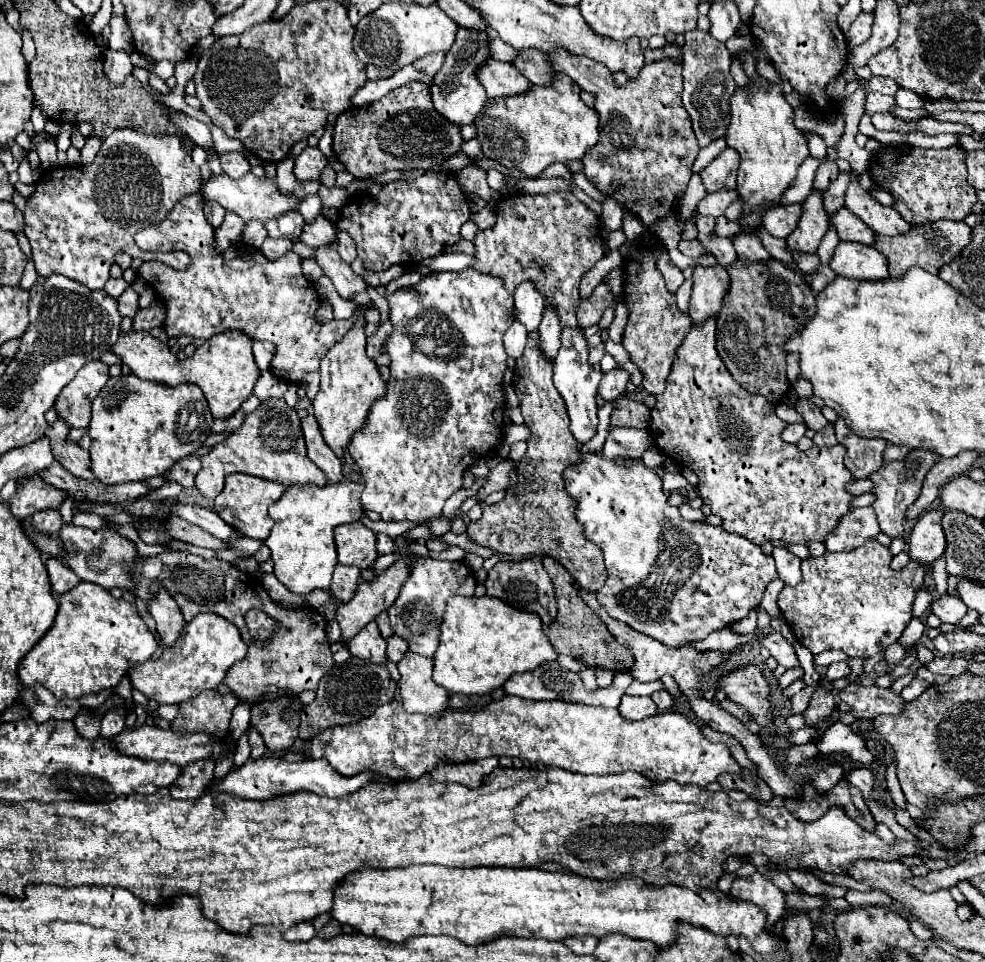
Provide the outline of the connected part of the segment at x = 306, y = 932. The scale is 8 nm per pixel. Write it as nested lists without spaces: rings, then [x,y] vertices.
[[[302,921],[284,933],[286,941],[308,941],[314,937],[314,925],[310,921]]]

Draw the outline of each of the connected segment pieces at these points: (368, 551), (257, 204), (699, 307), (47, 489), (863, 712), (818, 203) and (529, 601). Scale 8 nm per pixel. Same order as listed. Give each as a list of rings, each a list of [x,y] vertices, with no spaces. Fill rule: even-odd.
[[[364,523],[338,525],[336,531],[336,549],[338,563],[348,567],[368,567],[376,561],[376,535]]]
[[[226,173],[220,175],[210,175],[208,181],[202,181],[202,195],[206,199],[218,201],[226,211],[232,211],[236,215],[240,215],[244,221],[250,219],[258,219],[258,221],[268,221],[272,217],[282,215],[284,211],[294,211],[298,209],[298,199],[292,195],[282,195],[276,187],[276,181],[266,179],[266,177],[256,177],[254,173],[246,173],[240,179],[232,179],[226,177]]]
[[[694,265],[692,273],[692,297],[690,297],[690,311],[694,323],[702,323],[708,317],[718,315],[722,307],[722,297],[730,285],[730,277],[722,265],[702,267]]]
[[[36,477],[26,481],[16,491],[16,495],[10,499],[10,507],[18,519],[28,519],[38,513],[38,509],[60,509],[66,499],[68,493],[64,489],[46,485]]]
[[[850,683],[838,691],[840,701],[850,705],[850,713],[860,719],[874,719],[880,713],[898,715],[904,709],[904,701],[898,693],[880,687],[864,687]]]
[[[812,191],[802,203],[802,217],[798,219],[796,229],[786,237],[786,243],[794,251],[816,253],[822,237],[830,227],[828,213],[822,203],[822,193]]]
[[[530,557],[524,561],[500,561],[488,571],[488,579],[484,585],[488,589],[488,595],[500,597],[508,605],[514,605],[516,609],[536,613],[544,625],[556,621],[558,611],[556,611],[554,585],[542,567],[542,557]]]

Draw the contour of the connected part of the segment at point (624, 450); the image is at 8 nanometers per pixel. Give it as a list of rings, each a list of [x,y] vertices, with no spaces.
[[[608,425],[608,435],[604,443],[604,457],[640,457],[654,441],[650,441],[650,433],[632,427],[616,427]]]

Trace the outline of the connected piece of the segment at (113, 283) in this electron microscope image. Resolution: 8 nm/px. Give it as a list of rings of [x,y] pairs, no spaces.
[[[120,277],[120,279],[110,279],[106,285],[104,285],[104,291],[110,295],[110,297],[118,297],[118,295],[122,295],[122,291],[128,287],[128,283]]]

